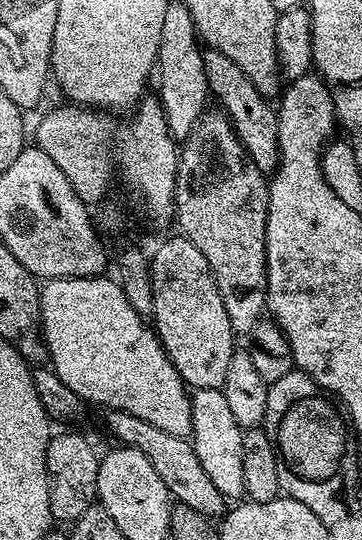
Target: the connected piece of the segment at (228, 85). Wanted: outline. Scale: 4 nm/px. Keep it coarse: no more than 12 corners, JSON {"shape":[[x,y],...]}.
{"shape":[[218,49],[202,58],[210,97],[263,175],[278,168],[278,114]]}

